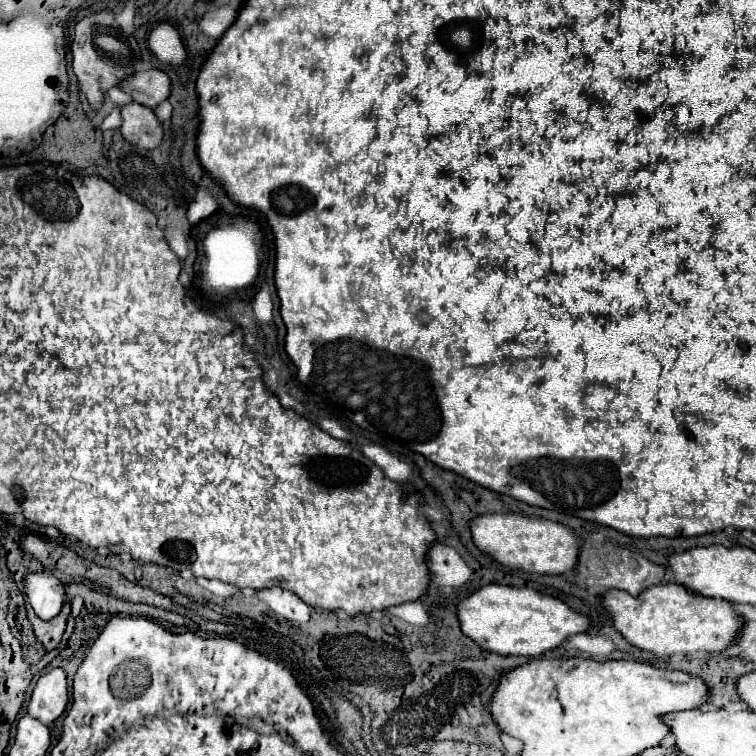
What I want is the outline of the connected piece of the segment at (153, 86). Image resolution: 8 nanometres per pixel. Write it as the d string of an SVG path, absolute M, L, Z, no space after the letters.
M148 70L148 72L138 72L136 76L126 78L120 84L120 88L128 92L134 98L134 102L154 110L160 102L168 100L170 78L160 70Z

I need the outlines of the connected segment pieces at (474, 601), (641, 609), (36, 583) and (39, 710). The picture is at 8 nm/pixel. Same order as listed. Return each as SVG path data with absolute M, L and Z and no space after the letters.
M488 584L458 604L458 620L462 632L476 640L482 648L512 656L540 656L562 646L570 636L588 632L592 620L586 614L572 610L560 598L542 594L532 588L516 588Z
M658 584L652 588L646 588L638 596L630 596L622 590L610 590L604 594L604 608L612 614L616 630L636 648L652 652L656 656L672 656L672 654L694 654L698 650L704 652L724 652L732 646L732 642L738 638L744 618L734 610L734 606L722 598L706 598L696 592L690 592L688 588L680 584Z
M48 572L28 574L24 578L24 586L28 602L42 620L50 620L60 612L66 594L64 584L54 574Z
M54 668L48 674L40 676L40 680L36 682L28 704L28 714L48 726L64 712L66 704L68 704L66 674L62 668Z

